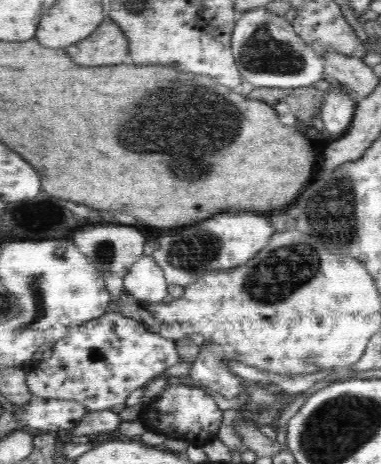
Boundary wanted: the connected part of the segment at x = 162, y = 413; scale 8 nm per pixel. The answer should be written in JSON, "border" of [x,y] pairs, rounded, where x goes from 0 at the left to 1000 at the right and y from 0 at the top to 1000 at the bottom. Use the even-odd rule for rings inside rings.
{"border":[[[446,825],[420,853],[407,856],[375,877],[362,903],[402,933],[428,933],[438,942],[465,942],[465,946],[483,946],[530,963],[533,955],[567,946],[570,929],[583,912],[583,892],[585,886],[533,841],[533,834],[514,836],[478,825]]]}

